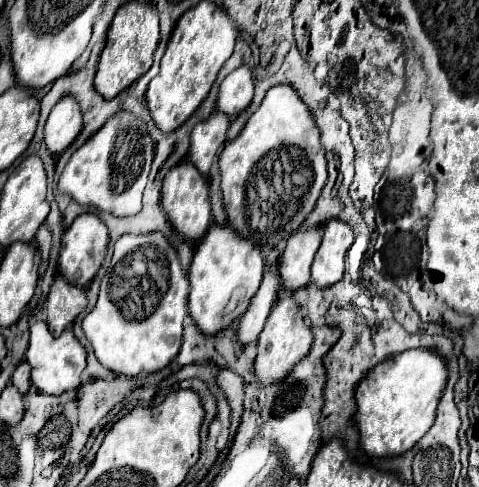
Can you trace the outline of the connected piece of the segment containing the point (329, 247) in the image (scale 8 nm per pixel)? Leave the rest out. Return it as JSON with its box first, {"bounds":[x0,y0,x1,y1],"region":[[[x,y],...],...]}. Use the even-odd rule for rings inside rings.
{"bounds":[312,218,354,288],"region":[[[332,218],[330,222],[324,224],[322,244],[312,262],[312,282],[318,288],[328,288],[342,278],[344,256],[352,242],[354,242],[354,234],[348,222],[340,218]]]}

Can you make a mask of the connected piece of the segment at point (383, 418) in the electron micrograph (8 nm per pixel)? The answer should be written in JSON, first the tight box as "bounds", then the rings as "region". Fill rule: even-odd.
{"bounds":[356,348,448,456],"region":[[[428,348],[406,350],[374,366],[356,388],[356,422],[366,454],[398,456],[408,452],[434,424],[446,382],[448,368],[444,358]]]}

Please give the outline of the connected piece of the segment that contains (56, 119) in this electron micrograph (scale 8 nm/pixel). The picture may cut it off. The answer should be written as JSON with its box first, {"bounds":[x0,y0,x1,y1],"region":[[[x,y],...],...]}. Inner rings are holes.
{"bounds":[46,96,82,154],"region":[[[64,96],[46,120],[46,146],[52,154],[64,152],[82,130],[82,110],[74,96]]]}

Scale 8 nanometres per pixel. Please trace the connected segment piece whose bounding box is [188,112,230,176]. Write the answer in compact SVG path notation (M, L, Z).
M214 112L210 114L208 120L200 122L192 130L190 138L190 150L188 150L188 160L206 176L210 170L210 164L218 150L226 142L226 132L230 126L230 116L224 112Z

